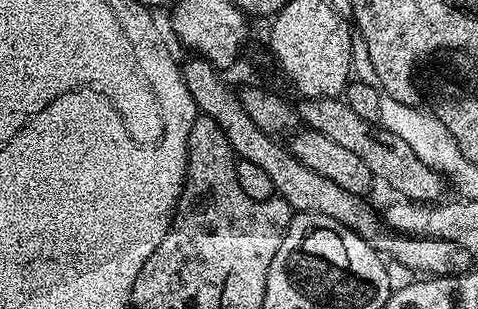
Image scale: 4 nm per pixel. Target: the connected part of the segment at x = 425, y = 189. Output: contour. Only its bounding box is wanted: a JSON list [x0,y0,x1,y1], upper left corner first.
[296,96,447,202]

